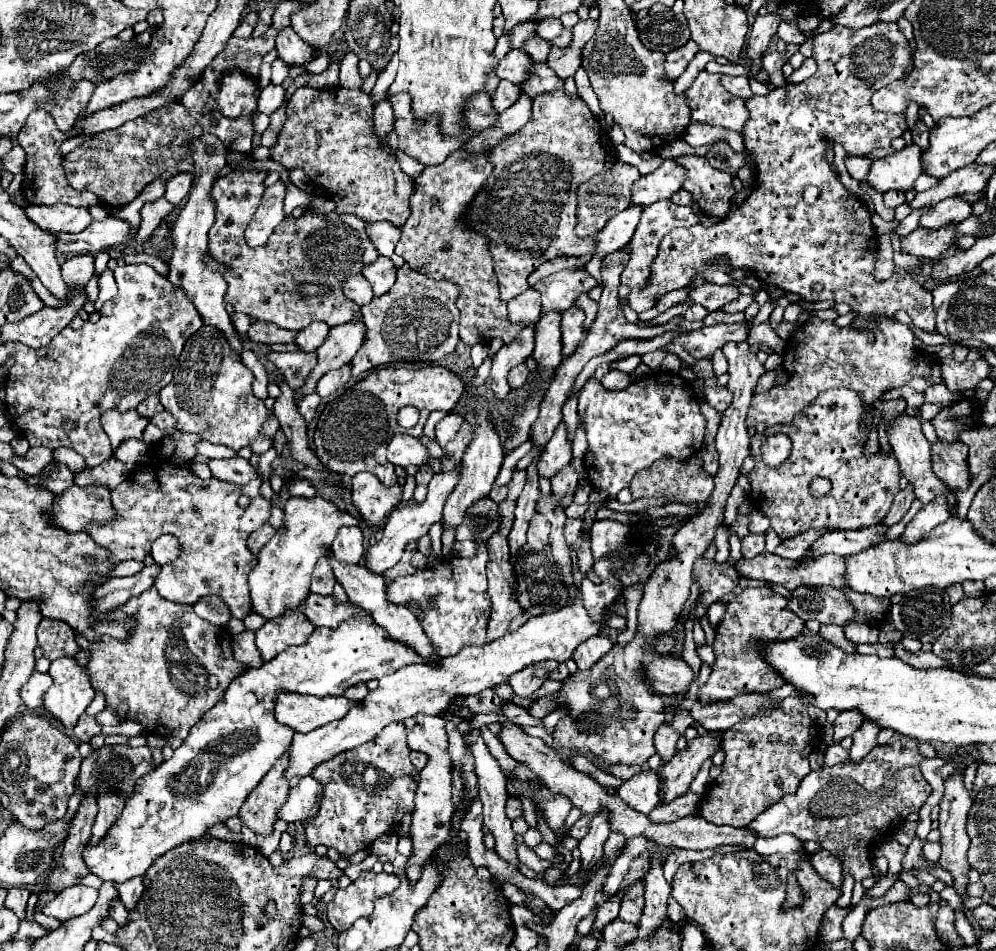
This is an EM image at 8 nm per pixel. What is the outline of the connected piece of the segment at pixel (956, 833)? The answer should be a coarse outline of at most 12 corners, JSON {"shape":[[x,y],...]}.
{"shape":[[964,773],[946,781],[940,803],[938,865],[952,873],[956,893],[968,893],[966,815],[972,805]]}

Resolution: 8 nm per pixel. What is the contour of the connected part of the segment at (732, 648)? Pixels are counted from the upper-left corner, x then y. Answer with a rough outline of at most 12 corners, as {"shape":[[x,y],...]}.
{"shape":[[770,587],[726,603],[716,661],[698,697],[728,701],[786,679],[764,643],[796,639],[804,621]]}

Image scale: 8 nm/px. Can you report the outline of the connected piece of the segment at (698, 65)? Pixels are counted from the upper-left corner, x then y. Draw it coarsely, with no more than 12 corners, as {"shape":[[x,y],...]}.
{"shape":[[699,51],[675,81],[674,92],[688,89],[706,64],[715,60]]}

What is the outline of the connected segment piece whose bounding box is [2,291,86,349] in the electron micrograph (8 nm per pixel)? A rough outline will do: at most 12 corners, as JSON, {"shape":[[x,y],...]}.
{"shape":[[72,291],[64,307],[44,307],[4,325],[2,341],[40,349],[84,309]]}

